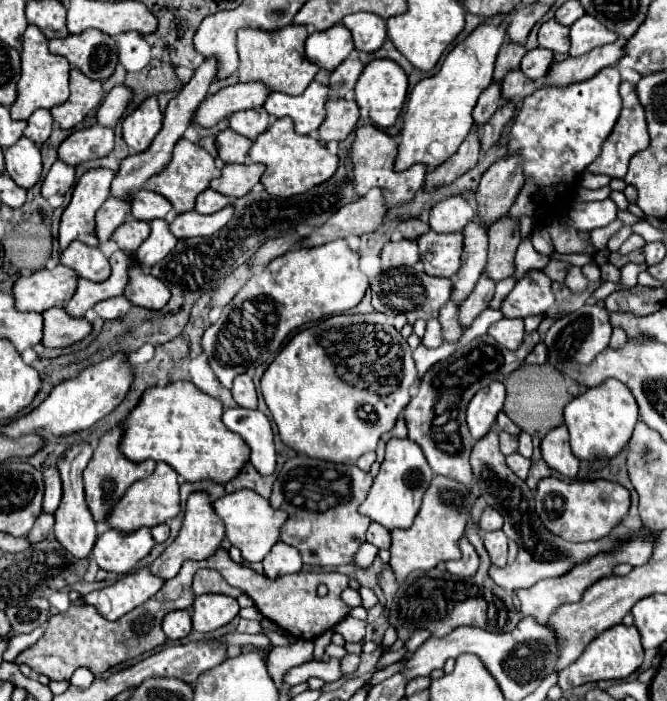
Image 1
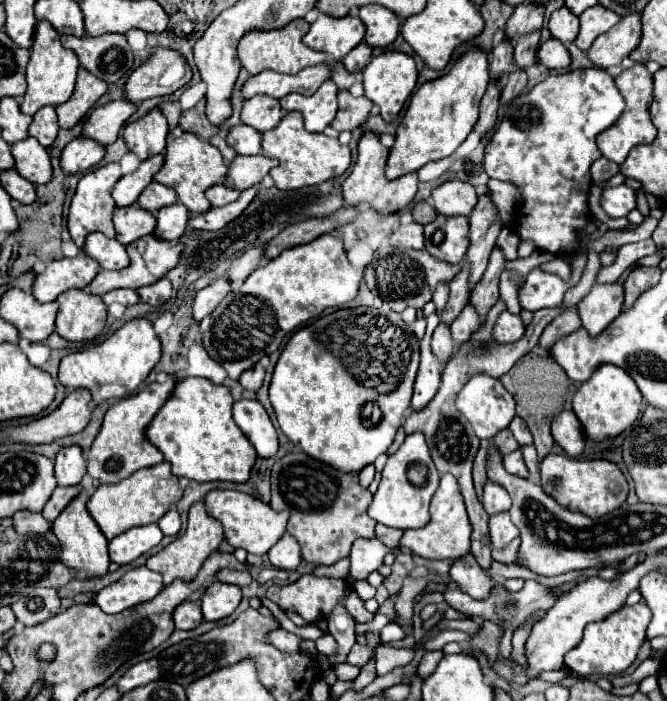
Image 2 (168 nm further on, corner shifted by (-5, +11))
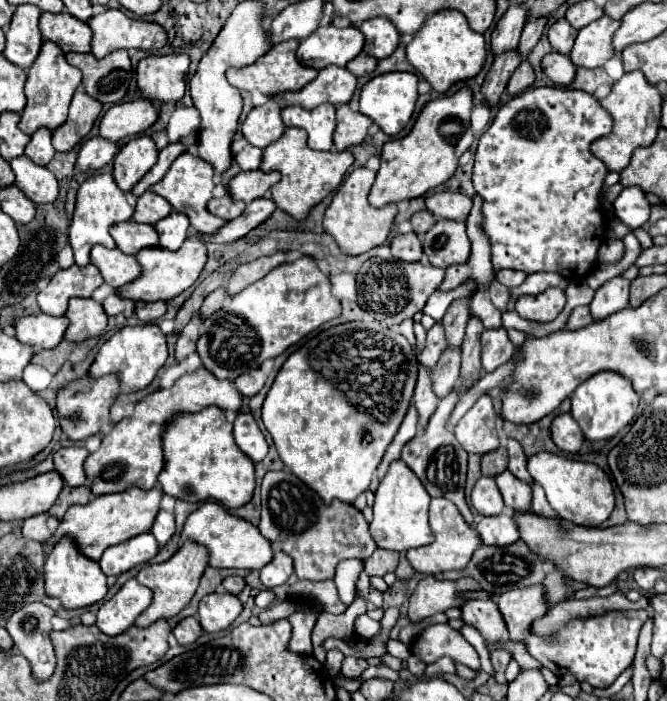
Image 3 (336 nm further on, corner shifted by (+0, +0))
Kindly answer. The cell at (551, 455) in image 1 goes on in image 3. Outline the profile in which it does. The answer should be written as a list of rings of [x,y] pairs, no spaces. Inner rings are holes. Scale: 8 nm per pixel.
[[[562,413],[552,421],[552,439],[564,453],[576,453],[584,441],[582,429],[570,413]]]

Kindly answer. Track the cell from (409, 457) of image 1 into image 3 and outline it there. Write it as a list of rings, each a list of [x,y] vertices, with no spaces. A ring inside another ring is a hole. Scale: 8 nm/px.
[[[400,459],[390,463],[386,477],[382,479],[376,491],[374,519],[370,523],[370,535],[374,543],[380,549],[396,553],[406,553],[412,547],[430,545],[434,541],[434,535],[428,525],[428,505],[430,505],[430,495],[422,487],[420,479],[406,467],[406,463],[400,463]]]

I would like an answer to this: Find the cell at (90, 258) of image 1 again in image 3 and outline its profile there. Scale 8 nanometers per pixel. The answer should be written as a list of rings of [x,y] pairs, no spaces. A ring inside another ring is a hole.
[[[102,245],[92,249],[92,263],[100,269],[104,281],[114,289],[132,283],[142,273],[142,267],[134,255],[124,255],[120,249],[106,249]]]

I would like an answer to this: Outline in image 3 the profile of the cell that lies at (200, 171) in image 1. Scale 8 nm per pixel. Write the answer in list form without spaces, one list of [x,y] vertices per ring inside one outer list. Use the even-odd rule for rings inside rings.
[[[188,151],[182,153],[168,169],[168,173],[162,177],[162,181],[158,181],[154,187],[152,187],[152,193],[156,195],[162,195],[166,201],[170,201],[170,205],[180,211],[180,213],[186,213],[192,227],[198,229],[202,235],[206,237],[212,237],[218,233],[220,227],[226,225],[226,221],[222,217],[216,217],[212,215],[208,209],[206,209],[206,203],[212,199],[212,191],[214,191],[214,169],[210,163],[206,163],[204,159],[196,157],[196,155],[190,155]]]

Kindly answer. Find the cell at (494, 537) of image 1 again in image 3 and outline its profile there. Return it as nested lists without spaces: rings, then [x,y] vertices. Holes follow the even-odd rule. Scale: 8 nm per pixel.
[[[510,513],[482,517],[482,521],[476,525],[476,531],[480,533],[480,539],[484,545],[506,547],[520,539],[518,523],[514,523],[514,517]]]

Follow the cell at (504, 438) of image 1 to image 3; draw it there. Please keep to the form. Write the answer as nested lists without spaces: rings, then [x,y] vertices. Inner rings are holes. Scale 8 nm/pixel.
[[[498,447],[496,451],[482,457],[482,475],[484,477],[496,477],[508,467],[508,453],[506,447]]]

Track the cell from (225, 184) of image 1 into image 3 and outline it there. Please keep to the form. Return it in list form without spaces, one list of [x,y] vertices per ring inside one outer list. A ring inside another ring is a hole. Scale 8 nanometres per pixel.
[[[260,169],[242,171],[230,181],[230,195],[234,201],[250,203],[250,201],[262,197],[278,181],[280,181],[278,171],[274,171],[274,173],[264,173]]]

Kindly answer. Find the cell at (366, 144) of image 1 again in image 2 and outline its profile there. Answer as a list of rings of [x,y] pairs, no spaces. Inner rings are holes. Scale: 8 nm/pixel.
[[[363,132],[359,144],[357,144],[357,160],[353,164],[351,174],[343,182],[343,198],[347,206],[359,206],[369,204],[371,208],[379,210],[381,214],[391,214],[401,208],[405,208],[417,194],[417,172],[411,172],[407,176],[399,176],[399,180],[387,180],[385,176],[385,162],[389,156],[389,148],[385,148],[379,140],[377,132]]]

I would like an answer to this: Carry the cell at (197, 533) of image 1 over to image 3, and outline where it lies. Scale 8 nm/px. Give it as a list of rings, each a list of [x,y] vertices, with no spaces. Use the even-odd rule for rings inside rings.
[[[186,541],[182,545],[180,551],[176,551],[168,561],[164,563],[158,563],[158,565],[144,565],[140,569],[140,573],[136,575],[138,583],[146,585],[148,589],[152,589],[154,597],[152,597],[152,603],[148,605],[148,609],[136,619],[136,627],[148,627],[150,623],[158,621],[158,619],[172,619],[174,615],[178,615],[192,599],[192,595],[196,593],[198,589],[198,583],[200,583],[200,577],[204,573],[208,565],[208,555],[206,555],[206,549],[198,543],[192,543],[192,541]]]

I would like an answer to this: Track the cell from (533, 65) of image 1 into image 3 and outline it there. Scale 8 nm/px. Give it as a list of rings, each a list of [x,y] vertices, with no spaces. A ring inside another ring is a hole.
[[[552,51],[544,57],[542,69],[544,69],[544,73],[548,75],[550,81],[554,81],[556,85],[562,85],[562,87],[568,87],[574,81],[574,75],[576,75],[576,67],[572,69],[570,57],[556,53],[556,51]]]

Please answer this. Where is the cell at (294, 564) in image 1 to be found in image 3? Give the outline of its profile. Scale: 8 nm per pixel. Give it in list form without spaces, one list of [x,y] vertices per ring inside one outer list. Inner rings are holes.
[[[276,551],[274,559],[260,569],[260,581],[268,589],[284,585],[290,575],[292,575],[292,559],[284,551]]]

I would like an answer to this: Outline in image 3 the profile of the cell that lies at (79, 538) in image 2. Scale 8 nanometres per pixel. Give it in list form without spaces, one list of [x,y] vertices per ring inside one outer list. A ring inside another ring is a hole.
[[[64,537],[60,543],[56,543],[52,553],[48,555],[46,565],[44,565],[44,589],[48,597],[60,599],[64,609],[90,607],[92,603],[102,601],[108,593],[106,575],[102,573],[100,565],[96,561],[86,559],[82,553],[78,553],[70,537]]]

